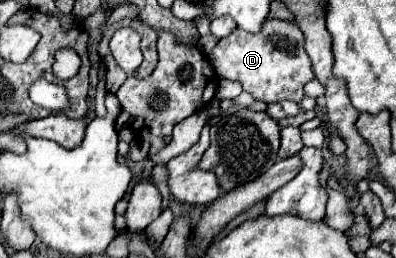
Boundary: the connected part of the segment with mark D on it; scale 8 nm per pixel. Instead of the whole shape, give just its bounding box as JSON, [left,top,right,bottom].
[208,20,314,104]

